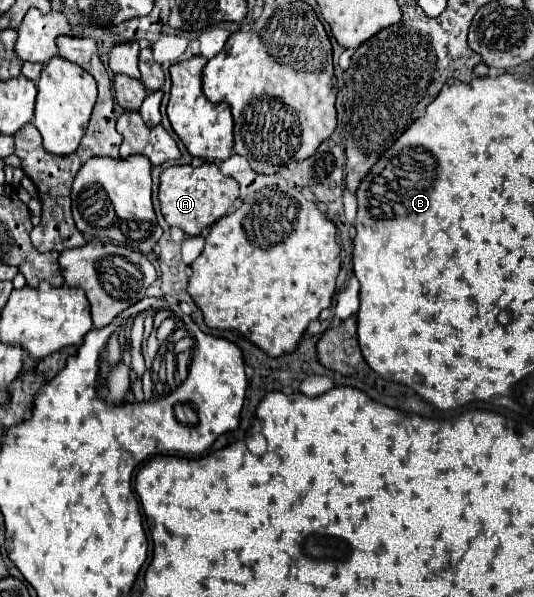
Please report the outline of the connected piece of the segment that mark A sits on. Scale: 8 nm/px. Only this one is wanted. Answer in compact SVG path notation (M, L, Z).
M203 163L201 167L193 167L193 165L173 165L167 167L161 173L161 185L159 185L159 201L161 201L161 211L163 217L169 225L181 227L187 235L201 235L203 229L211 227L215 221L219 221L221 217L225 217L231 209L233 203L239 197L239 183L233 177L227 177L221 173L221 169L215 163Z

